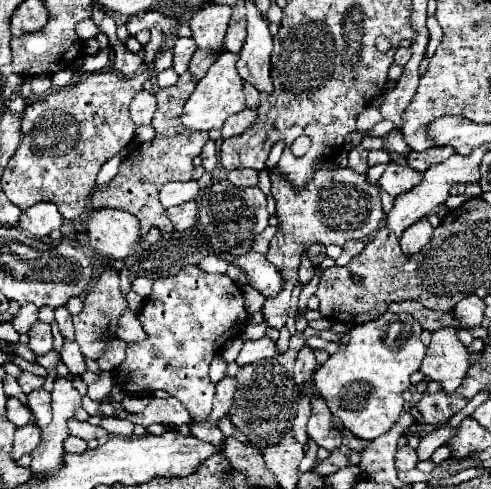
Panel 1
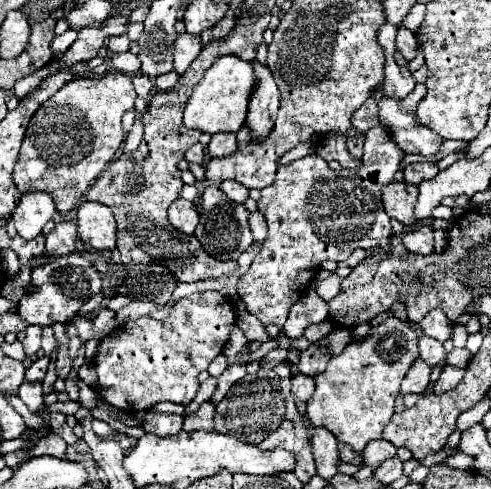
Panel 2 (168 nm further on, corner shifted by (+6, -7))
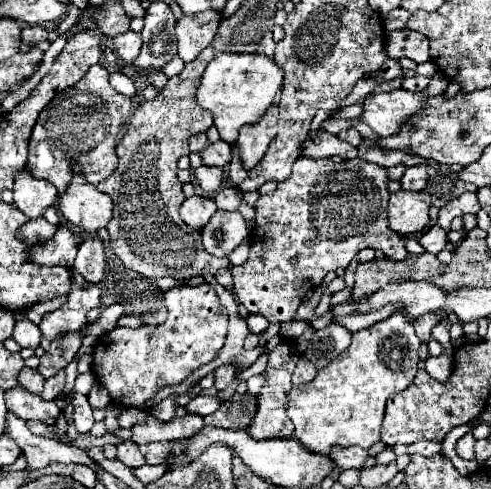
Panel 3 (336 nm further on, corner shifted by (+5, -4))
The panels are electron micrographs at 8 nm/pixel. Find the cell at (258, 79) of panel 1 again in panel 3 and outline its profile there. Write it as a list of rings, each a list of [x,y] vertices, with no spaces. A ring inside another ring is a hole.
[[[275,105],[267,109],[261,121],[257,121],[255,125],[245,125],[239,131],[237,145],[239,145],[239,153],[241,153],[245,169],[251,169],[261,161],[275,133],[277,133],[277,107]]]

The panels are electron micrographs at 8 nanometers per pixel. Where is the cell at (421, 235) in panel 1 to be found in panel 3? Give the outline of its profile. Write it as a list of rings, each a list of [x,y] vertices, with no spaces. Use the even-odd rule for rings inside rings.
[[[433,225],[429,231],[425,231],[421,237],[419,237],[419,243],[425,251],[429,253],[439,253],[445,245],[447,245],[447,233],[439,227],[439,225]]]

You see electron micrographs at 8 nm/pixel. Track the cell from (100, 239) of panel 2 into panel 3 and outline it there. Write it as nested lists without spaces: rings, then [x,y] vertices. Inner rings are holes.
[[[75,169],[71,185],[59,201],[59,211],[71,225],[89,235],[97,235],[97,231],[107,227],[113,217],[113,201],[109,195],[97,191],[95,185],[89,185],[79,169]]]

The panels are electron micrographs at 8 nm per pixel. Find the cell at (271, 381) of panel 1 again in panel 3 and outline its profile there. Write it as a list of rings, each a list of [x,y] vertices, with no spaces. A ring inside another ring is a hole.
[[[249,391],[245,395],[233,395],[231,399],[223,401],[219,411],[205,417],[205,425],[245,431],[255,417],[255,409],[257,409],[257,397],[251,395]]]

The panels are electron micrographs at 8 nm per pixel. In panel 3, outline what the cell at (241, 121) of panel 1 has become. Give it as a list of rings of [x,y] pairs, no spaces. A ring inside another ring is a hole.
[[[219,139],[215,143],[209,143],[209,147],[201,153],[203,165],[217,165],[225,167],[231,161],[231,143]]]

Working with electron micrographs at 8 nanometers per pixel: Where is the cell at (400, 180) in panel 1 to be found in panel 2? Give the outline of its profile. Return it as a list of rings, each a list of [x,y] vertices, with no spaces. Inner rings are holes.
[[[392,182],[382,190],[382,204],[390,218],[402,222],[404,226],[412,226],[416,222],[414,204],[418,200],[418,186],[410,186],[406,182]]]

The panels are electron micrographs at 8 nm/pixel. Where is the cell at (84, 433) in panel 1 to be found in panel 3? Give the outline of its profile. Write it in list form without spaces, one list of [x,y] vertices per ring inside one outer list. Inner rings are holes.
[[[19,385],[15,389],[5,391],[5,403],[11,413],[21,417],[23,421],[47,421],[59,415],[55,401],[45,401],[39,395],[27,393]]]

